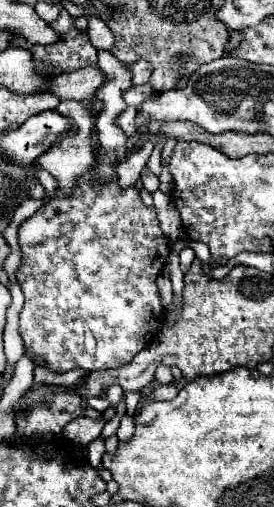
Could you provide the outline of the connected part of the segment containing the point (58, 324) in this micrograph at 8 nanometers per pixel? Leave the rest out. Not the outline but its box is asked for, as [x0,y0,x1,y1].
[16,161,170,373]

